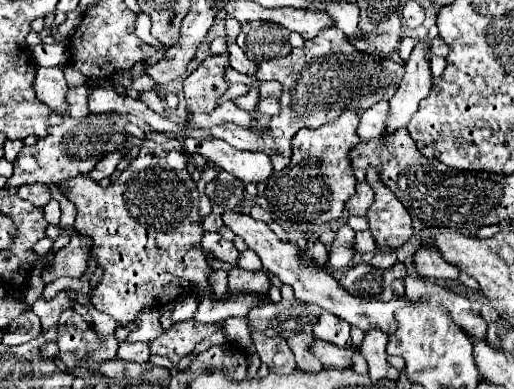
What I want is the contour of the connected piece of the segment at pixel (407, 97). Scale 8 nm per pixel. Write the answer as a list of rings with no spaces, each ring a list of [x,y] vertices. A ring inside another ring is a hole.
[[[418,42],[410,60],[404,64],[406,74],[402,78],[402,84],[398,92],[388,100],[388,118],[386,118],[386,128],[382,132],[382,140],[386,140],[390,134],[394,134],[400,128],[406,128],[410,118],[418,110],[418,102],[428,96],[430,86],[432,86],[432,76],[430,76],[430,64],[426,60],[428,48],[424,42]]]

